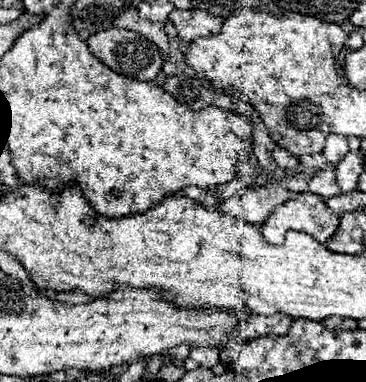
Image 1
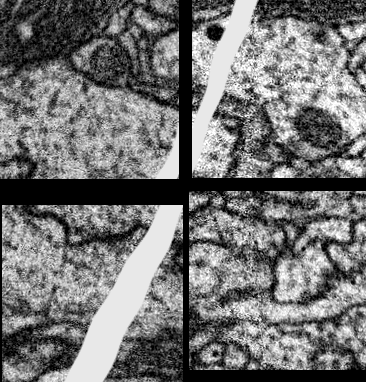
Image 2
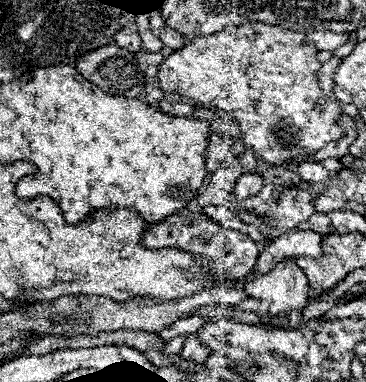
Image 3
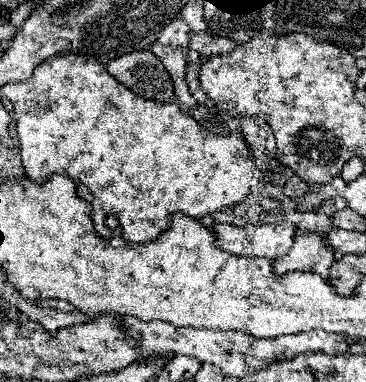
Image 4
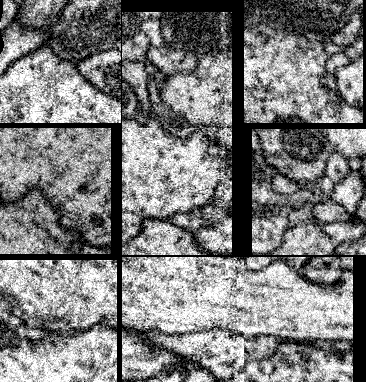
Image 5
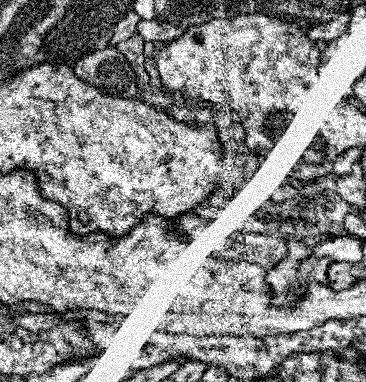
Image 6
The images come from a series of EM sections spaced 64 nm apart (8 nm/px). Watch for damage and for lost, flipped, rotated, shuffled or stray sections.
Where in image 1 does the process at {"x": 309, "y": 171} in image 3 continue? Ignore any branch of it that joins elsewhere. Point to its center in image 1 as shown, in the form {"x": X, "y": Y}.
{"x": 348, "y": 172}

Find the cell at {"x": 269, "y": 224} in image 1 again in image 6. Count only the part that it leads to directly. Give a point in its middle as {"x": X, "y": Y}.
{"x": 298, "y": 269}

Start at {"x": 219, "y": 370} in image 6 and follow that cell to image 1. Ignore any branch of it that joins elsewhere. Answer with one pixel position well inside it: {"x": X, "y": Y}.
{"x": 207, "y": 357}

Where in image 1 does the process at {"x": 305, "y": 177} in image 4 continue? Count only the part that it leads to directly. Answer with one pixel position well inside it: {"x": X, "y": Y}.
{"x": 287, "y": 64}

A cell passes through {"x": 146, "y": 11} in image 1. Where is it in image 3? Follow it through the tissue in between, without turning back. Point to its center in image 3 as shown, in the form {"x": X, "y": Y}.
{"x": 128, "y": 38}

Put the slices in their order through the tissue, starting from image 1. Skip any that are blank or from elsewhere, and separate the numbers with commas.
1, 5, 4, 6, 2, 3

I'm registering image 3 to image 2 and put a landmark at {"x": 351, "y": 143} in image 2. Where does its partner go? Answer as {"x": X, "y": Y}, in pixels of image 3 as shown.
{"x": 316, "y": 151}

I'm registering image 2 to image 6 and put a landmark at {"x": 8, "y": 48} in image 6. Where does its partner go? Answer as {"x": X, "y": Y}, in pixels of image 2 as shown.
{"x": 3, "y": 36}

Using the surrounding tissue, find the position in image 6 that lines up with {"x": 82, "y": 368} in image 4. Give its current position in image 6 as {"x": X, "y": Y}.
{"x": 65, "y": 370}

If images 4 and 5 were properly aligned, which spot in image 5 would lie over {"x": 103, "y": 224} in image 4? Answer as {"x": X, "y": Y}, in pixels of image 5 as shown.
{"x": 73, "y": 229}

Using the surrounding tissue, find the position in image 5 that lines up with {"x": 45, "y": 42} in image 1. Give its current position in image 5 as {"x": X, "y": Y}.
{"x": 35, "y": 67}

